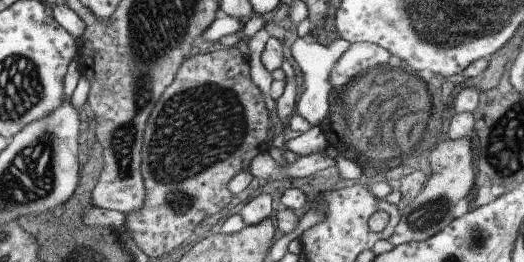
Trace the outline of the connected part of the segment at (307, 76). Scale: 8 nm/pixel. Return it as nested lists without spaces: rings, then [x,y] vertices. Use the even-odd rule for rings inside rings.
[[[293,35],[290,43],[292,45],[291,55],[303,74],[303,91],[301,91],[301,97],[295,107],[297,109],[296,115],[303,117],[307,123],[311,123],[314,127],[319,127],[329,113],[329,93],[333,89],[331,71],[333,71],[337,59],[347,51],[350,43],[344,39],[335,39],[329,45],[321,45],[321,43],[315,43],[309,36],[298,37],[298,35]]]

